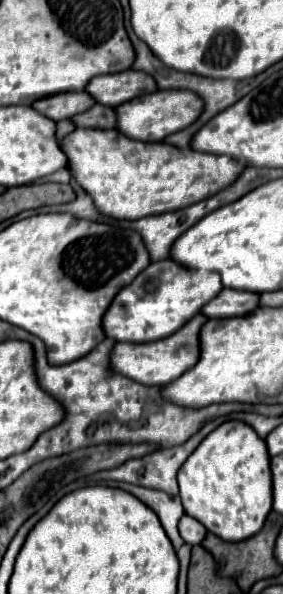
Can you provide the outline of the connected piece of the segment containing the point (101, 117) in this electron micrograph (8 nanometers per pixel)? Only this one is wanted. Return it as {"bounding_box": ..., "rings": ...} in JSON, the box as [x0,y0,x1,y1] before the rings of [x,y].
{"bounding_box":[73,103,115,129],"rings":[[[95,103],[89,111],[73,117],[77,127],[93,127],[93,129],[113,129],[115,127],[115,109]]]}

